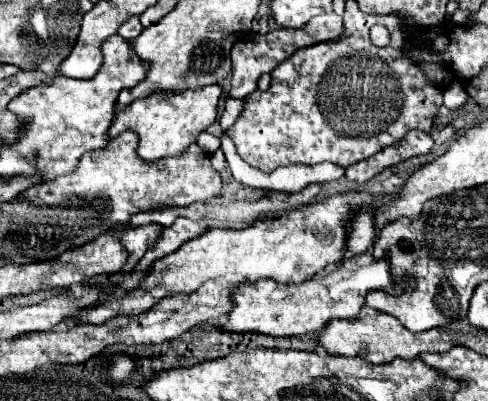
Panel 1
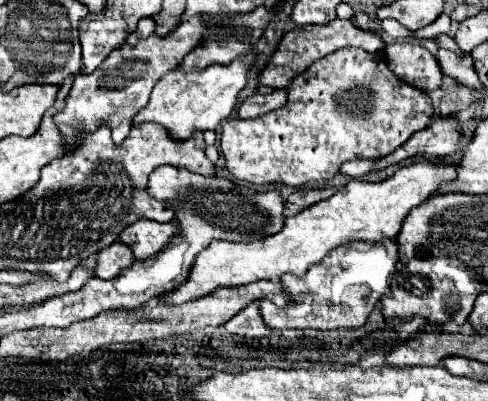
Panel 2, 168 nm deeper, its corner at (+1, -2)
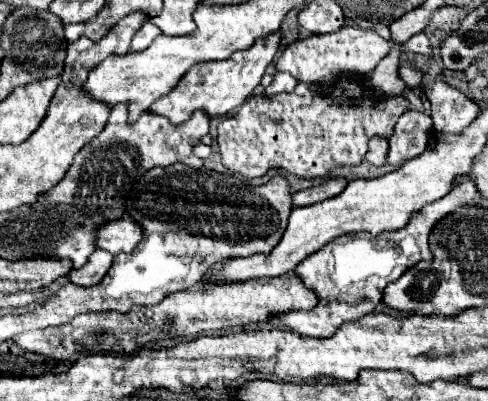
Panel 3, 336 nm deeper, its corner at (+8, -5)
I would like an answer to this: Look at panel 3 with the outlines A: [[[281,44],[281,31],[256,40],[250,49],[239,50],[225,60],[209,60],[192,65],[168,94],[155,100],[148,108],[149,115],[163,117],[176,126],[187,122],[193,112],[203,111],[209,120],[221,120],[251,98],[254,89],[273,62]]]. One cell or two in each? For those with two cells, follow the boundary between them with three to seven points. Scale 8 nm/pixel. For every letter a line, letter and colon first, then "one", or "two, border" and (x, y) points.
A: one

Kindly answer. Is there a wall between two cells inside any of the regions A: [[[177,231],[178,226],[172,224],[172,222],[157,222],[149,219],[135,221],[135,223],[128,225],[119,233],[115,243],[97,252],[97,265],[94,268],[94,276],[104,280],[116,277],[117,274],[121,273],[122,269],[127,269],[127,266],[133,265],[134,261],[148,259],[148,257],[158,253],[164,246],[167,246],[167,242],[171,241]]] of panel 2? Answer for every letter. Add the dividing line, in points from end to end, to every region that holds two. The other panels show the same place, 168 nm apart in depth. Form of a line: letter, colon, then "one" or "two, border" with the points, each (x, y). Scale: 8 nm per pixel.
A: two, border (116, 240), (124, 244), (131, 251), (135, 260)

